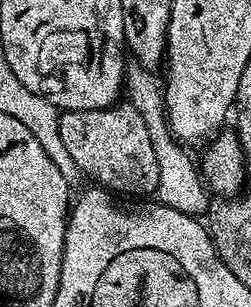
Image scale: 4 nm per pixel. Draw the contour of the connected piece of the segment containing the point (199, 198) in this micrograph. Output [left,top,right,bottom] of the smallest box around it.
[124,63,212,218]

